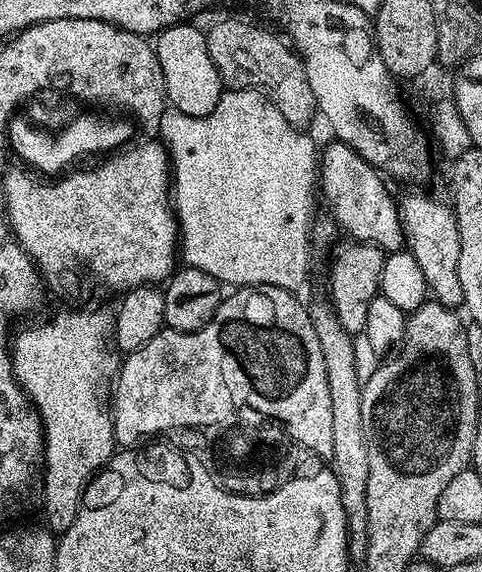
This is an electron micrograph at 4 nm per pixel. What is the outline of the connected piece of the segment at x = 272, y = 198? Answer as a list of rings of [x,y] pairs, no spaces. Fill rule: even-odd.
[[[252,88],[221,91],[218,106],[214,106],[214,110],[210,110],[210,114],[205,116],[182,114],[173,107],[169,107],[162,114],[158,136],[168,150],[170,199],[178,225],[178,252],[187,267],[206,270],[206,274],[210,274],[224,286],[228,286],[228,284],[232,284],[231,286],[265,284],[289,290],[297,290],[296,288],[303,286],[304,279],[308,276],[308,267],[312,264],[311,252],[314,240],[312,186],[314,190],[314,185],[318,180],[318,146],[316,148],[315,142],[308,135],[307,131],[290,126],[290,122],[286,122],[286,118],[282,118],[282,114],[278,114],[278,110],[269,102],[267,96],[263,96],[261,92],[256,92]]]

